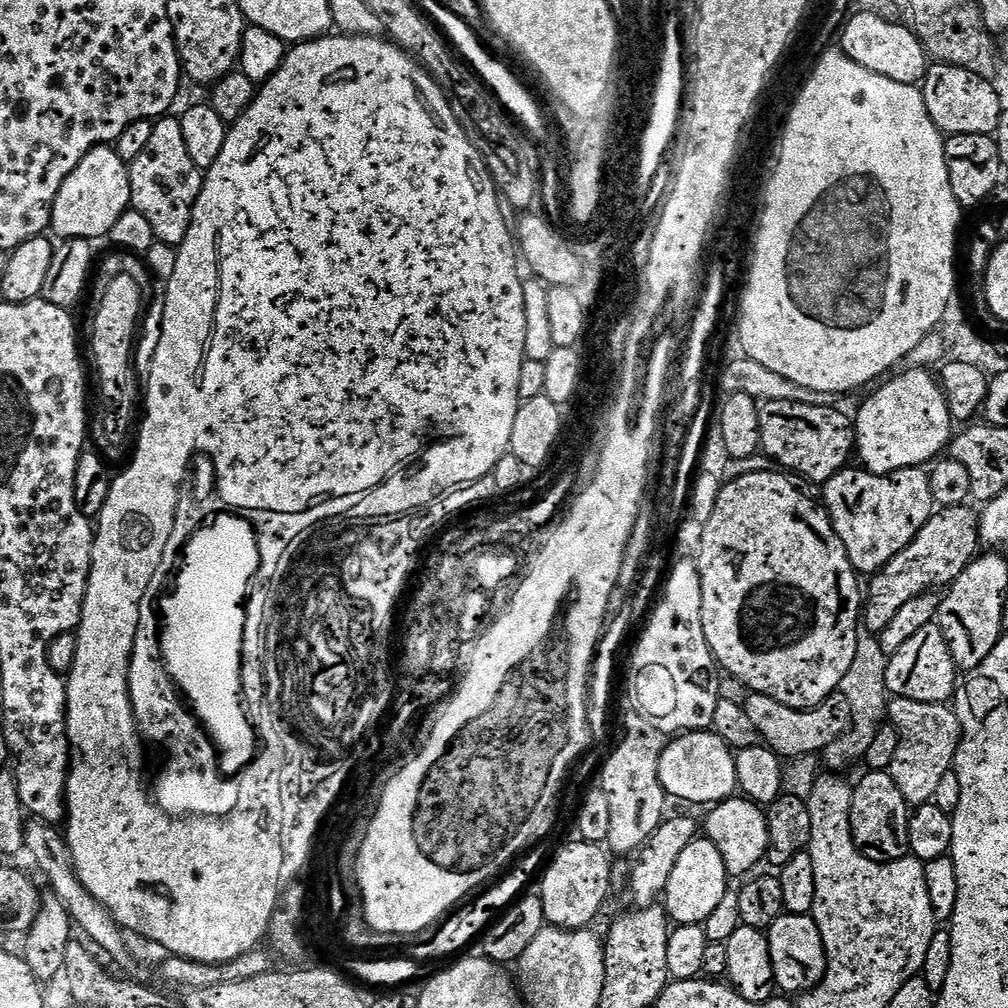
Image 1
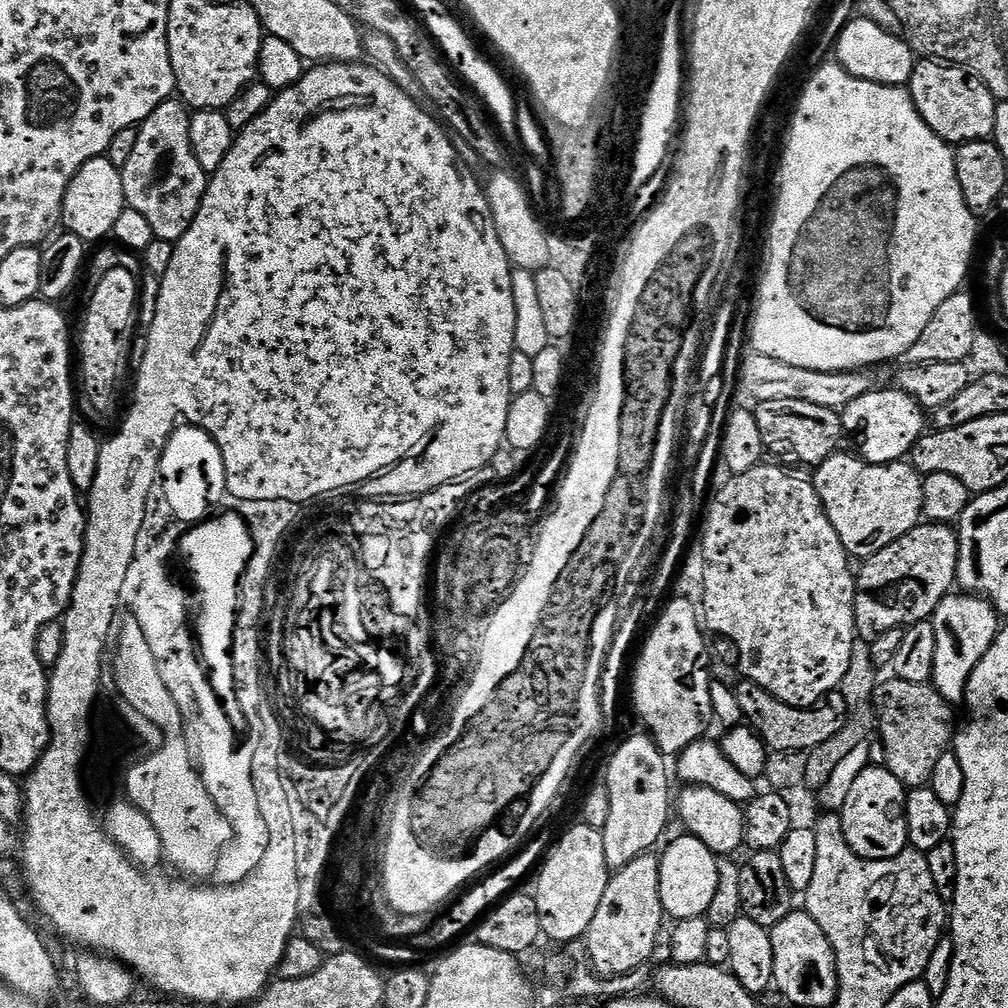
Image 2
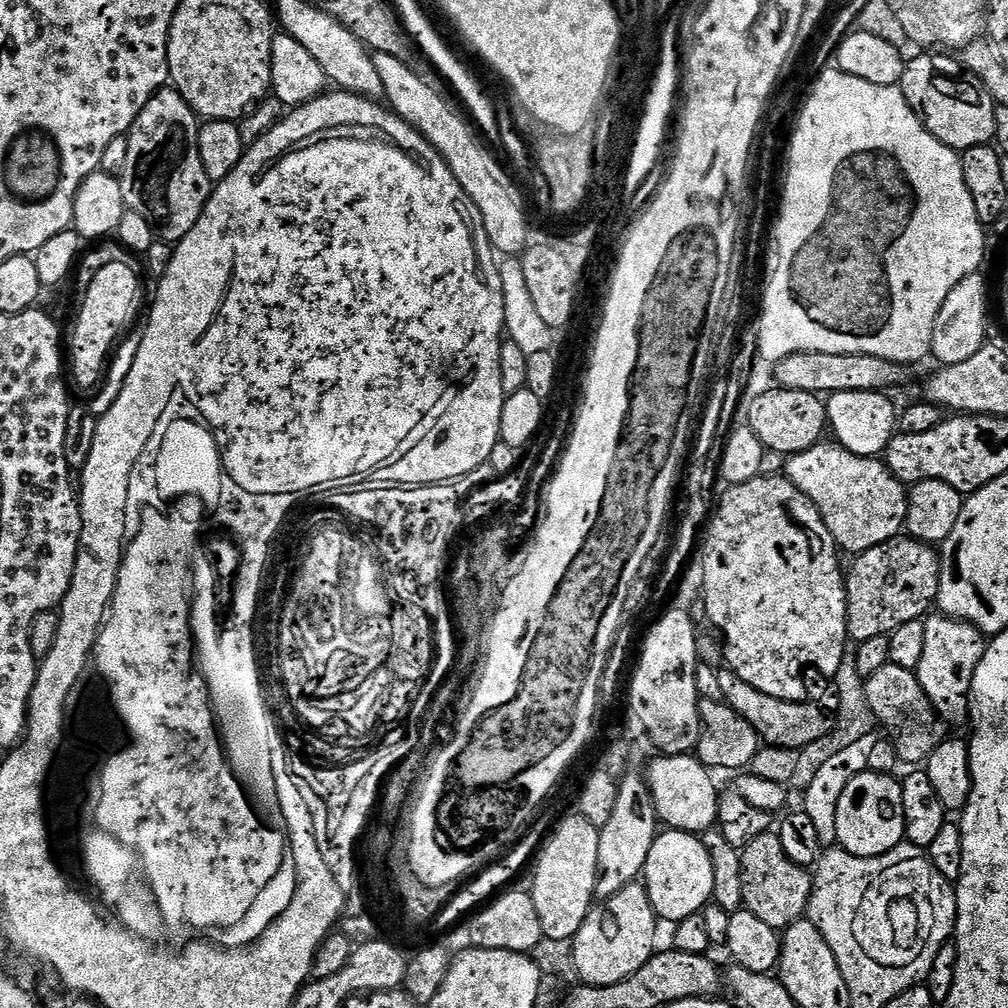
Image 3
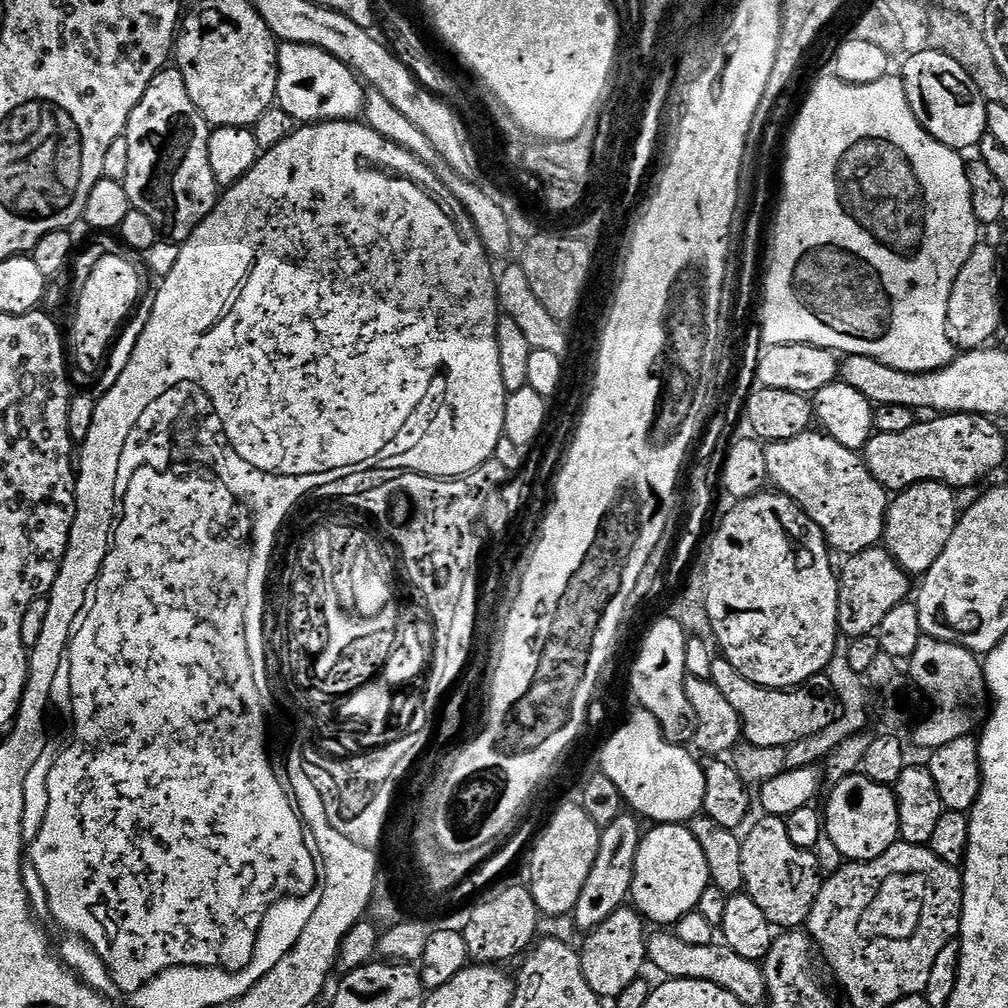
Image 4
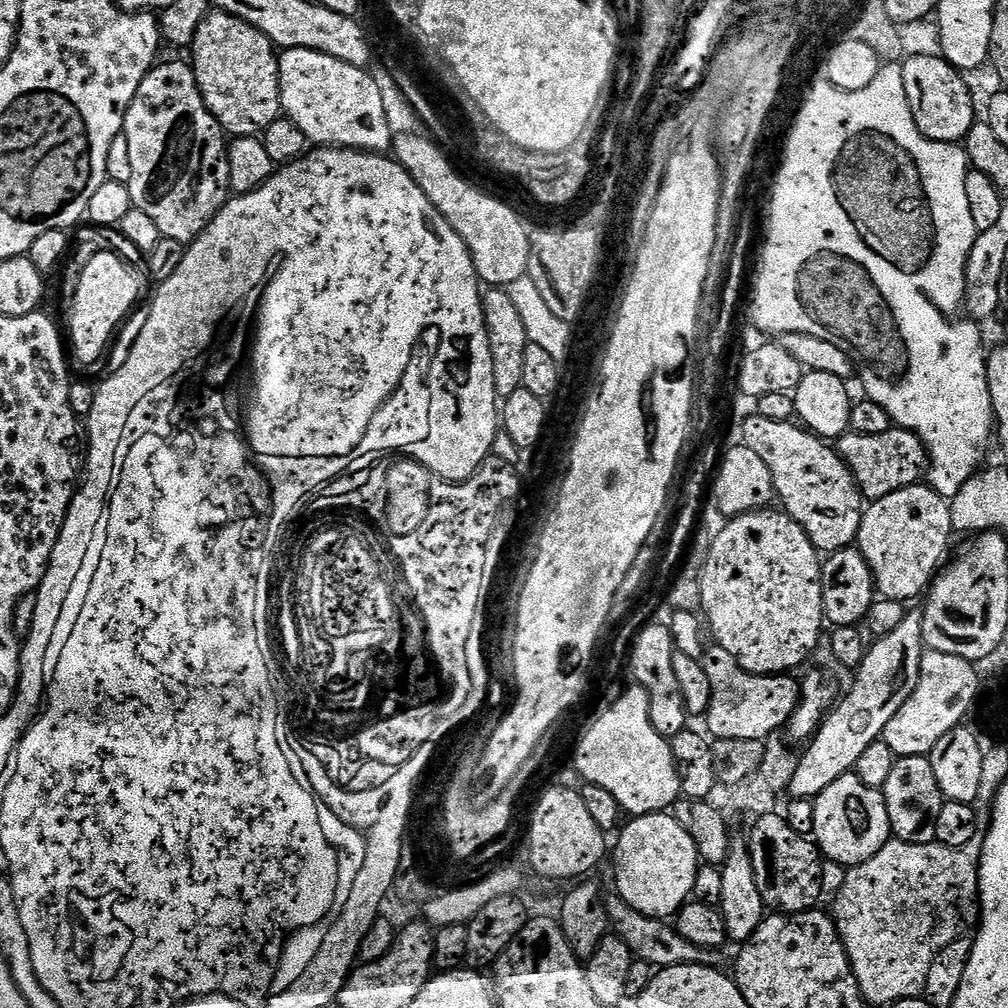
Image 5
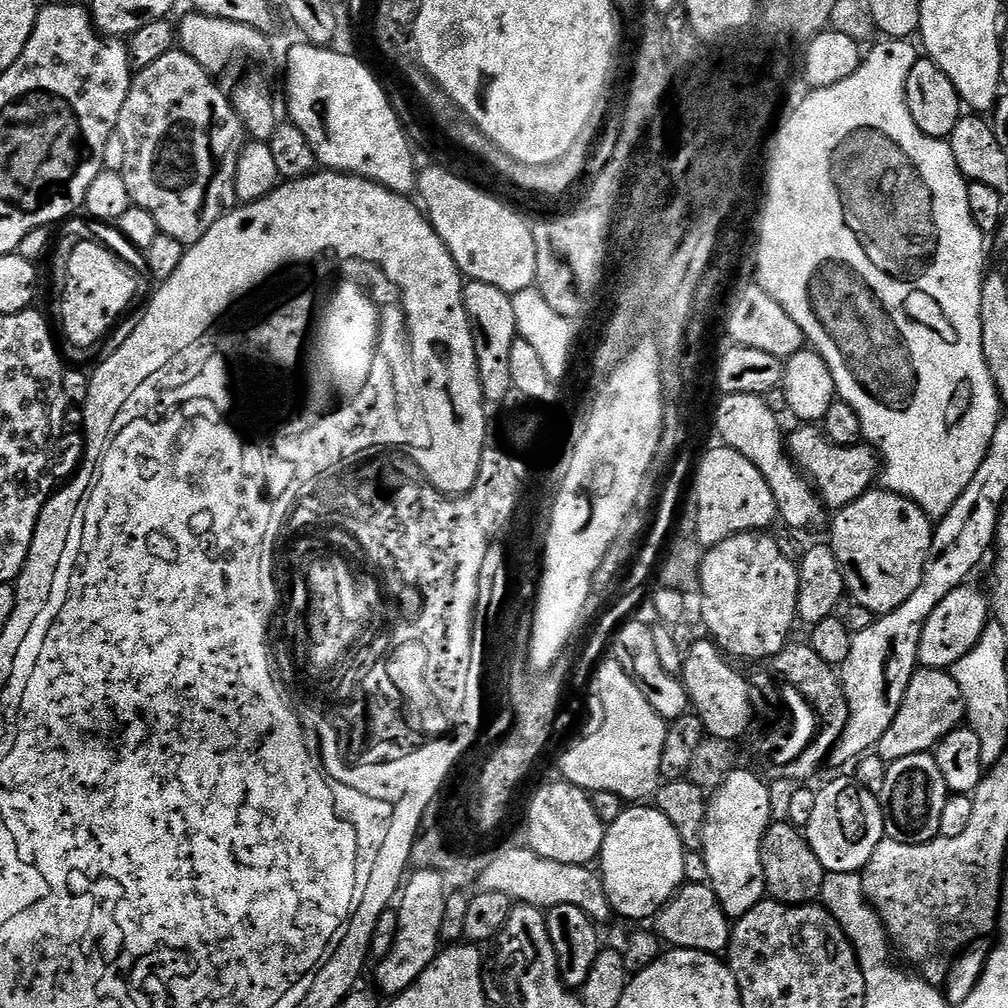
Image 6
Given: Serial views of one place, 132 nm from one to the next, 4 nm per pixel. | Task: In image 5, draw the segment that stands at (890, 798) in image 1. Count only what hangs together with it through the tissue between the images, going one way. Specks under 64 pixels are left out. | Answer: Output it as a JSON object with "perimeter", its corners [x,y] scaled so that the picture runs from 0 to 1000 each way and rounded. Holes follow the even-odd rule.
{"perimeter":[[[848,768],[831,772],[831,776],[823,776],[823,780],[809,791],[806,829],[814,846],[832,857],[844,859],[867,851],[867,847],[871,847],[871,843],[875,843],[885,829],[876,785],[864,782]]]}

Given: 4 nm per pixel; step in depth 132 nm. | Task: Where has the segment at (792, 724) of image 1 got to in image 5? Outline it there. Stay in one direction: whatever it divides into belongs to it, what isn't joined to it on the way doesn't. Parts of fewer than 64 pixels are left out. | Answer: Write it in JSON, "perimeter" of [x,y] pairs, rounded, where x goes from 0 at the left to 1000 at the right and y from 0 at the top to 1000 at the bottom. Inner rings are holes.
{"perimeter":[[[704,641],[697,644],[696,658],[700,673],[704,673],[706,695],[700,707],[701,725],[710,734],[744,732],[761,735],[782,717],[794,699],[795,680],[782,669],[753,671],[742,667],[724,648],[716,642]]]}

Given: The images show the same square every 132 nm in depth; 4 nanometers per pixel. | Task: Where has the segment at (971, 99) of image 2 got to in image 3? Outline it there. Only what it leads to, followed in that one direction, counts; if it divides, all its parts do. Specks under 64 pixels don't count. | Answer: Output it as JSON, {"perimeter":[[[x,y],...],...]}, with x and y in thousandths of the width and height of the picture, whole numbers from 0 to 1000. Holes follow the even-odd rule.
{"perimeter":[[[906,55],[898,63],[891,85],[896,89],[899,101],[903,101],[907,113],[919,125],[919,129],[927,133],[931,141],[940,147],[947,147],[953,153],[966,145],[983,144],[988,137],[990,104],[982,92],[967,78],[951,79],[948,75],[932,71],[928,62],[921,57],[924,55],[913,55],[917,56]]]}

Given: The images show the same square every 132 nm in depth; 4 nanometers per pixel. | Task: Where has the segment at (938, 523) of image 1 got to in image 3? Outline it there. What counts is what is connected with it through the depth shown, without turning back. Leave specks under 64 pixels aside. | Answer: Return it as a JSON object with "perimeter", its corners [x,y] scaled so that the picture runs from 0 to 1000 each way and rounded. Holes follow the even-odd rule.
{"perimeter":[[[899,530],[872,539],[859,548],[852,549],[839,569],[840,625],[842,634],[853,638],[860,634],[884,630],[899,617],[916,614],[929,596],[934,571],[934,553],[926,541],[917,540]]]}

